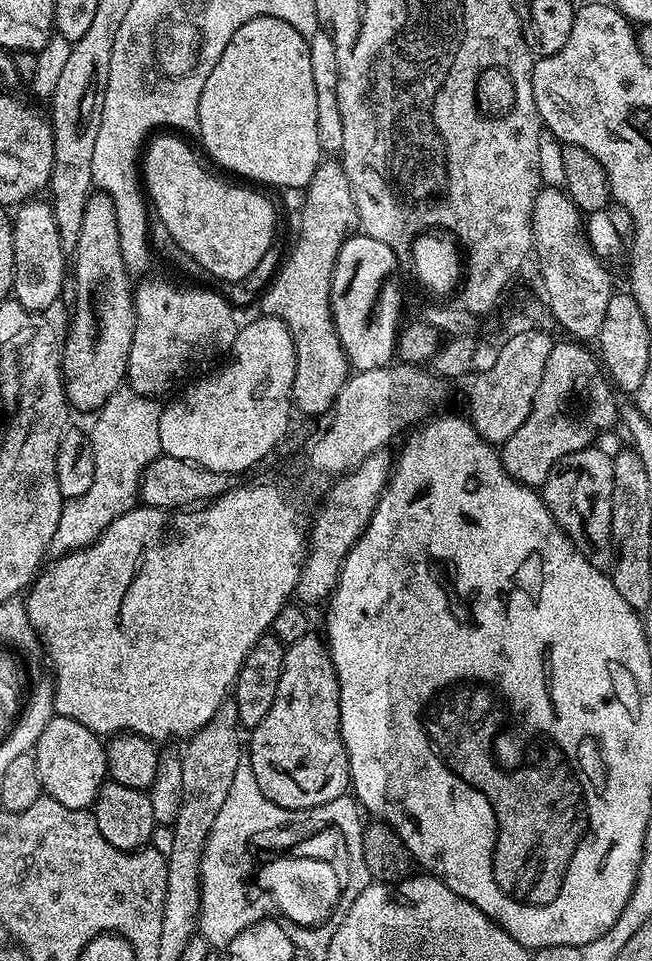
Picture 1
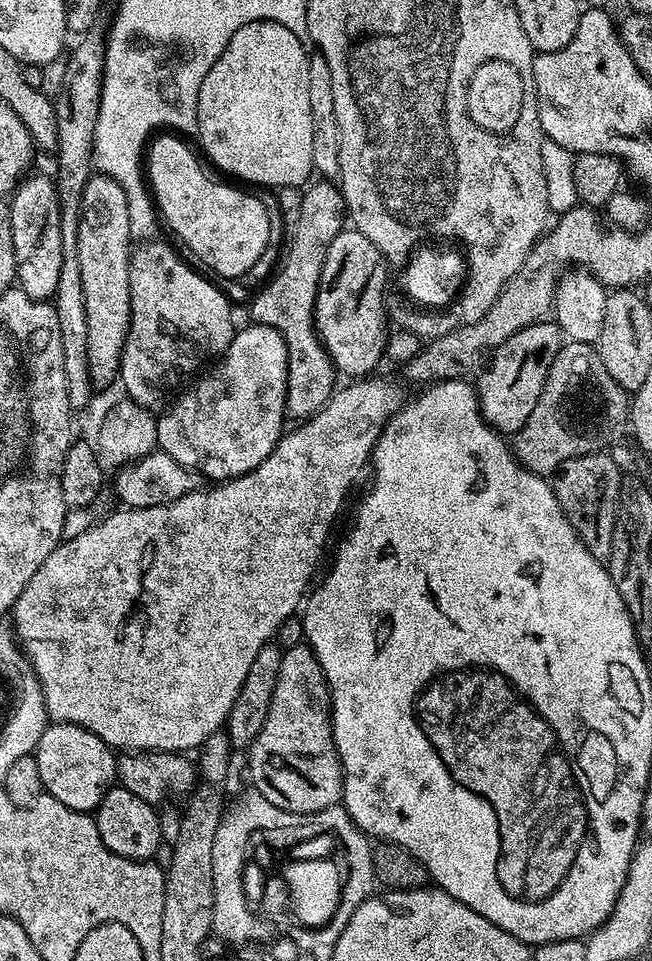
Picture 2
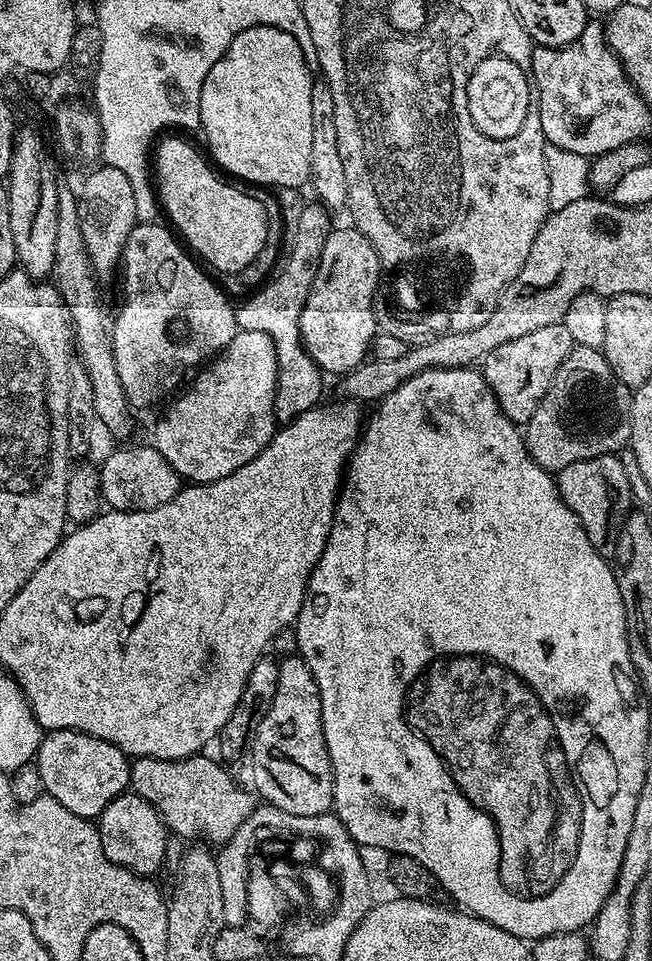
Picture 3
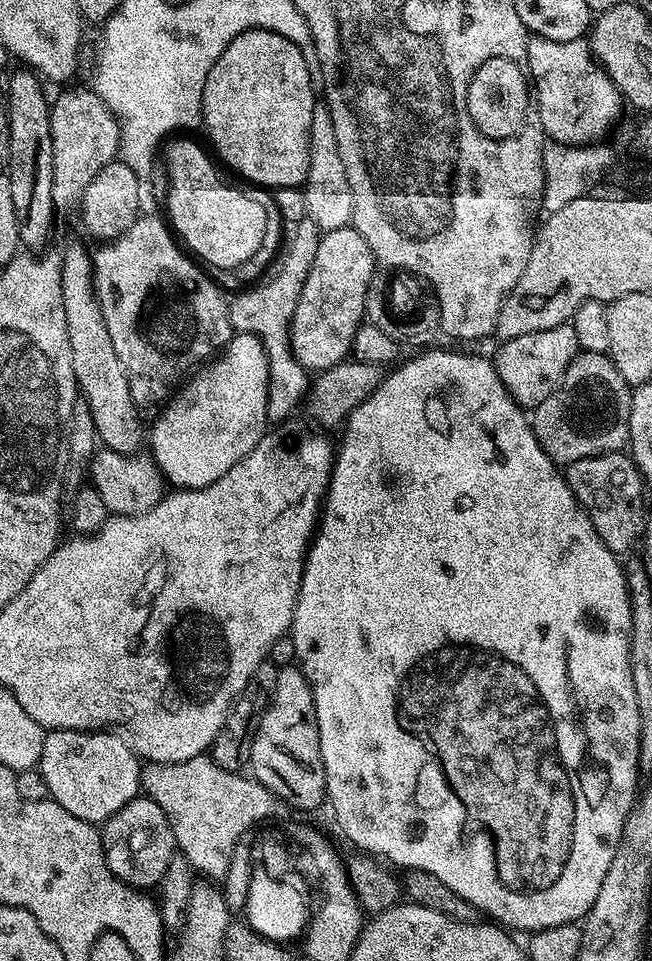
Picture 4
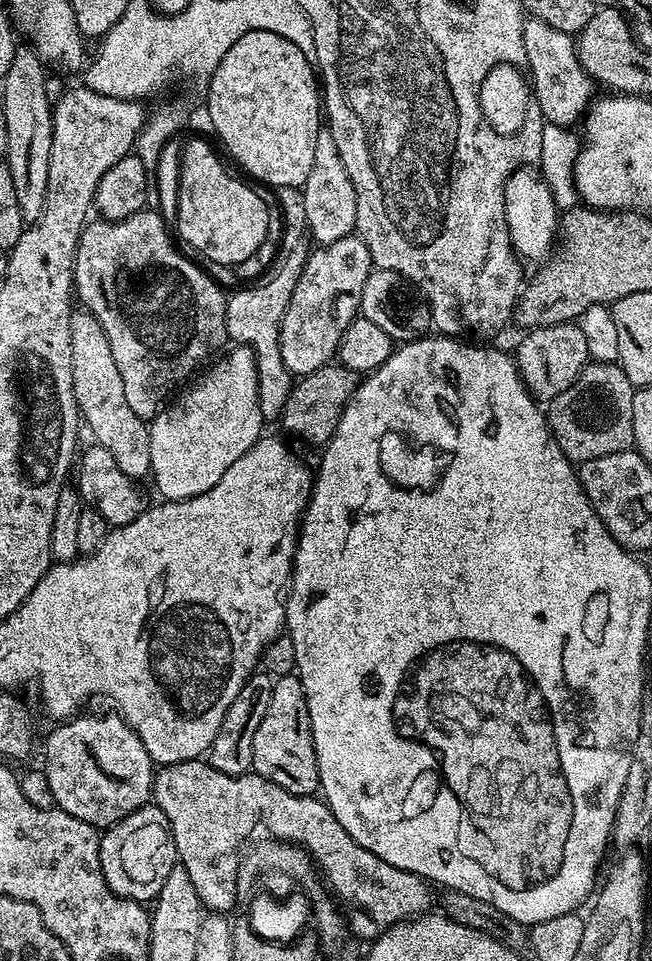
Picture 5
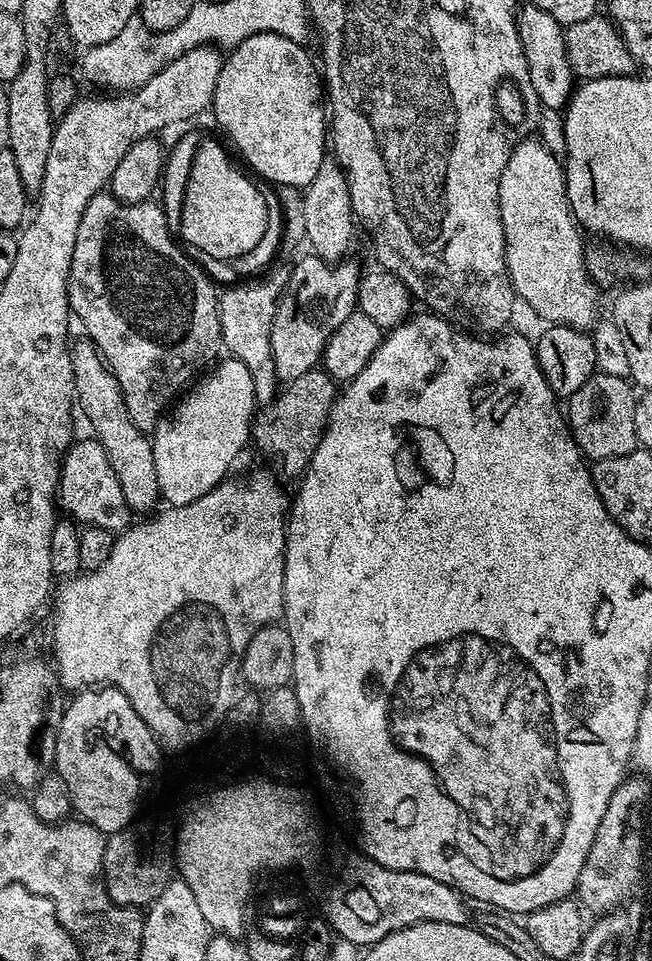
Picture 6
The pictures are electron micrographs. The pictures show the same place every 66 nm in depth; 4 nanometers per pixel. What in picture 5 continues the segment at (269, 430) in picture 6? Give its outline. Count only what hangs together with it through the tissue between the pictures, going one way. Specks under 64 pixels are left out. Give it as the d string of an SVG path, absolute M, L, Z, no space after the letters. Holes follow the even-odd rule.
M338 362L323 364L318 370L299 377L284 407L282 425L288 432L301 436L308 444L323 446L334 434L342 410L350 402L358 383L357 373L343 368Z

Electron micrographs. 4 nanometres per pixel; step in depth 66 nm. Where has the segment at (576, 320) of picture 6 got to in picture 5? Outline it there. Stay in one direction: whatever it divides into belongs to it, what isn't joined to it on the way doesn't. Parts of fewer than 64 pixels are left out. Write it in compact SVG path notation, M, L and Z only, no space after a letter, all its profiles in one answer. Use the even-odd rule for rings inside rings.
M521 166L508 179L504 187L504 213L512 248L521 261L540 260L544 262L553 255L558 240L558 209L552 197L550 186L535 167Z

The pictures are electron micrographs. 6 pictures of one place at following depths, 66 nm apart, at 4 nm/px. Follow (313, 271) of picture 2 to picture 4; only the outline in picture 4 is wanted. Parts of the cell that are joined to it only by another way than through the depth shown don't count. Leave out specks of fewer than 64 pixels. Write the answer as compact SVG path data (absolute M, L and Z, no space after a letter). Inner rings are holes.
M301 218L292 232L292 237L289 240L287 237L286 247L283 249L278 260L278 267L275 269L276 276L269 275L263 282L249 287L247 290L236 292L228 300L228 313L233 329L237 333L245 332L256 336L266 350L268 418L273 425L280 424L295 414L296 407L299 404L301 407L305 403L310 387L309 373L299 364L292 353L290 330L294 310L298 306L298 298L302 294L302 286L306 282L306 274L310 274L310 266L314 266L314 254L318 254L318 242L321 235L320 228L313 220Z

